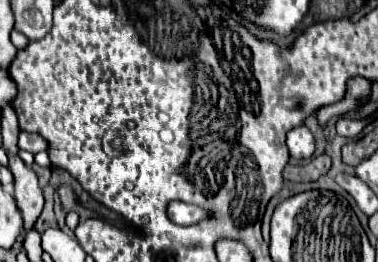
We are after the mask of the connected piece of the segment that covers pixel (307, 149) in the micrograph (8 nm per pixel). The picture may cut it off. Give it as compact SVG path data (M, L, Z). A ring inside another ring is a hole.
M304 124L288 131L286 135L286 147L293 159L310 158L315 151L315 140Z

